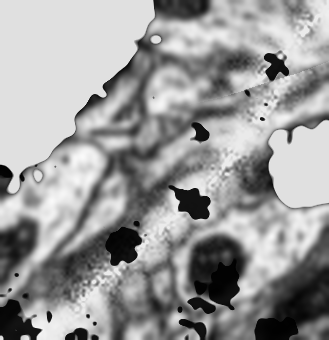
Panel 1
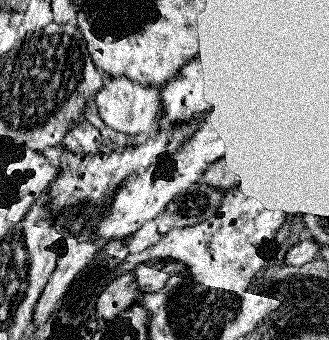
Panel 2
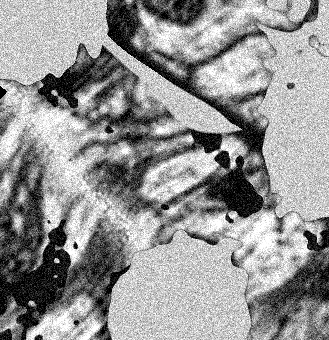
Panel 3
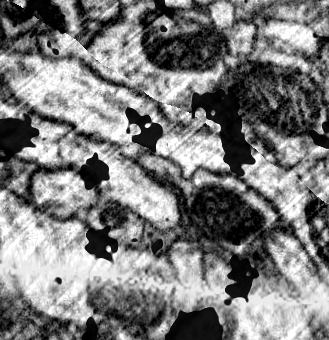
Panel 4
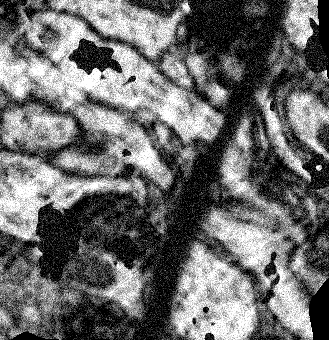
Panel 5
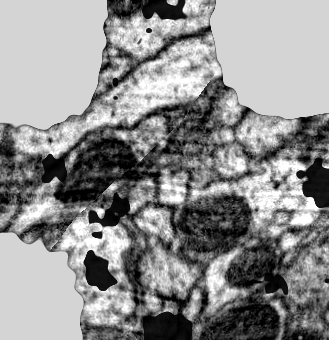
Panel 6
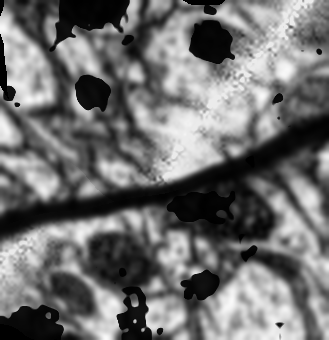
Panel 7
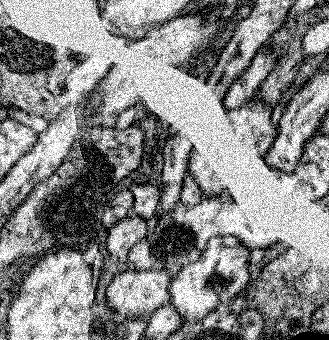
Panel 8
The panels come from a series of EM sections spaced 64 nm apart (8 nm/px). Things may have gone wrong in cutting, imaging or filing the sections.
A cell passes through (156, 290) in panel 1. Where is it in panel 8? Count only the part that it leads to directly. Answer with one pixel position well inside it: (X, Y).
(122, 237)

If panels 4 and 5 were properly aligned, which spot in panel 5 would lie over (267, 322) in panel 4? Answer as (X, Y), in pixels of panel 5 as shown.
(214, 285)

